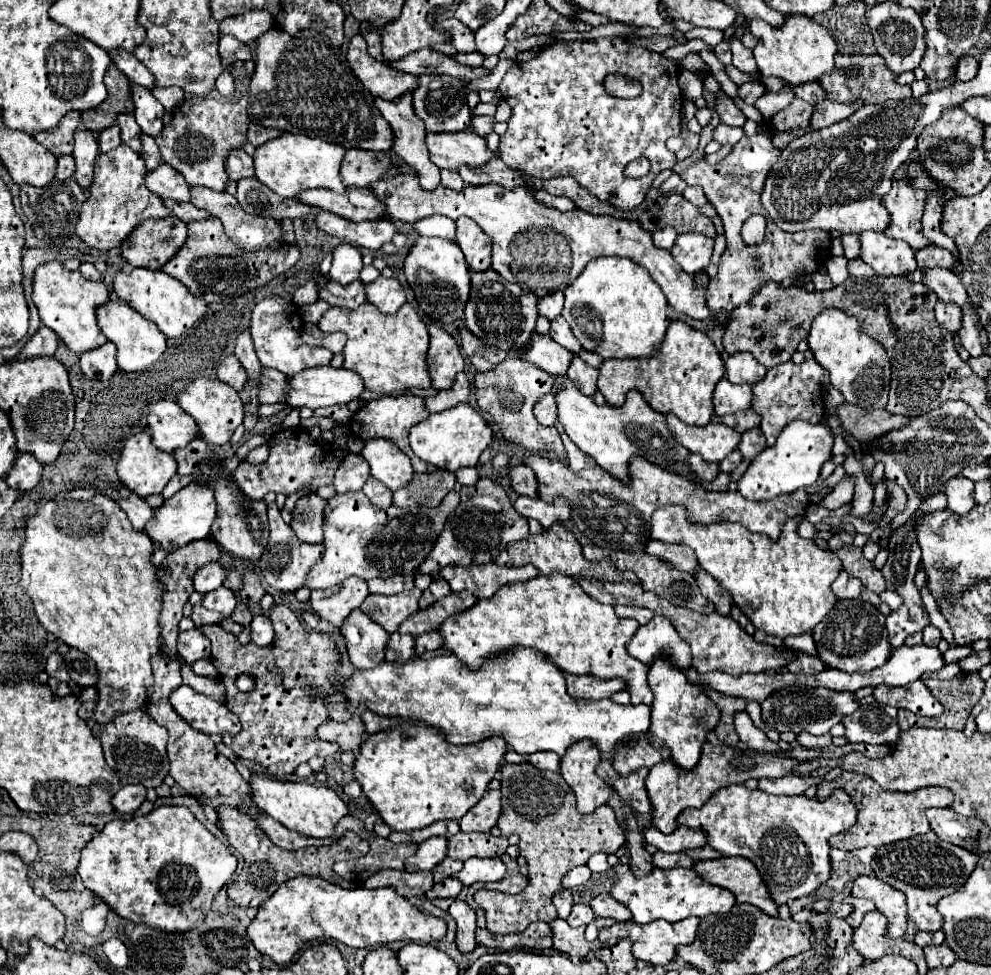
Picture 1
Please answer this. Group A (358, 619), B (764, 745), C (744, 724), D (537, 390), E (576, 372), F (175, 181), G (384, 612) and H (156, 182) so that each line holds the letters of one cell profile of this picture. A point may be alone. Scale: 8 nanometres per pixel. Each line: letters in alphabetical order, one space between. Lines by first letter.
A
B C
D
E
F H
G

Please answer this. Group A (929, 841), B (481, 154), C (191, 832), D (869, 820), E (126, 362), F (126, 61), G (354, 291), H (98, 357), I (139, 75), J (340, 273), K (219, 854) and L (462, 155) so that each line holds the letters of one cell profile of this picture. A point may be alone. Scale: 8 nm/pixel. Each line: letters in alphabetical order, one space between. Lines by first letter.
A
B L
C K
D
E
F I
G
H
J

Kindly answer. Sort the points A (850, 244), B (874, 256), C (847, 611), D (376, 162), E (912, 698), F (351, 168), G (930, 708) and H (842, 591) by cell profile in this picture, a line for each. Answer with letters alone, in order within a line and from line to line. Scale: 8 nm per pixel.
A
B
C
D F
E G
H

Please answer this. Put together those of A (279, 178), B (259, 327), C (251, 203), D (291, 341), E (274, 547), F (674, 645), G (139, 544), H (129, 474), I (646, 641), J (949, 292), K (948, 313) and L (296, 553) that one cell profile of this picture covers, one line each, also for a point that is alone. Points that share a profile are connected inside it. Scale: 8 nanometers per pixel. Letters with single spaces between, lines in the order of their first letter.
A
B D
C
E L
F I
G
H
J
K

